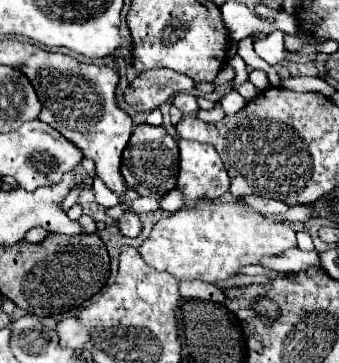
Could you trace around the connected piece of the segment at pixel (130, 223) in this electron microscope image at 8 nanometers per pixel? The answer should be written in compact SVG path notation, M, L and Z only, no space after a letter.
M126 210L126 214L116 220L116 226L120 228L120 232L124 236L130 236L130 238L136 238L142 232L142 228L144 228L140 216L136 212L132 212L132 210Z

